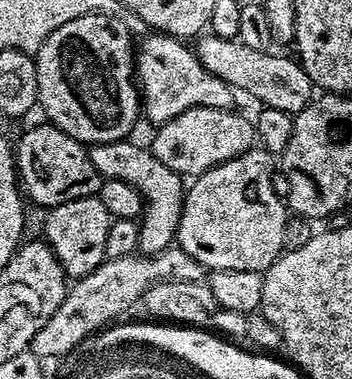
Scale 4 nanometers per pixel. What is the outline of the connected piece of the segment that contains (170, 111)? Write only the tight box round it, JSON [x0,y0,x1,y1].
[134,34,237,126]

